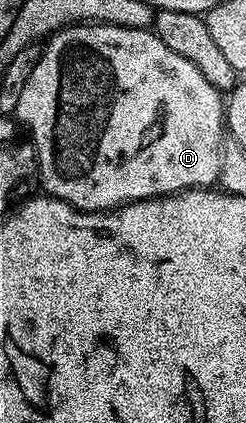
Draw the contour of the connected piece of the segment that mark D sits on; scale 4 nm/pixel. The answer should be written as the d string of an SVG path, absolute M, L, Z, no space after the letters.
M80 23L55 31L42 47L42 56L36 61L31 76L20 93L16 119L21 126L34 130L34 134L28 139L33 144L34 152L42 155L38 175L41 190L56 199L64 200L77 211L108 212L121 207L123 203L132 203L135 199L156 199L159 195L175 195L177 191L210 189L218 183L224 146L223 96L208 81L208 77L204 77L204 73L200 73L200 69L192 65L192 61L180 57L180 53L172 53L172 49L168 49L168 45L164 45L164 41L160 41L153 30L145 27Z

